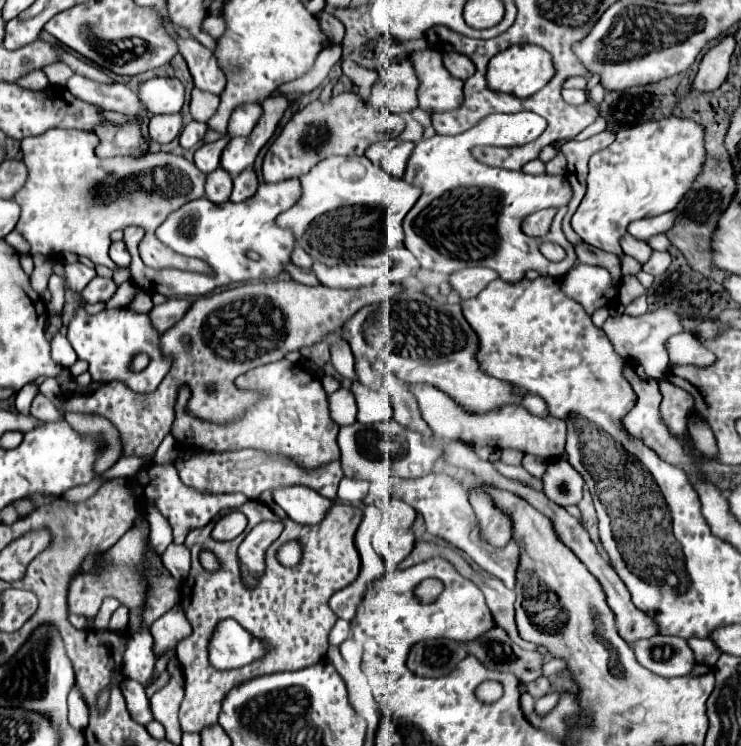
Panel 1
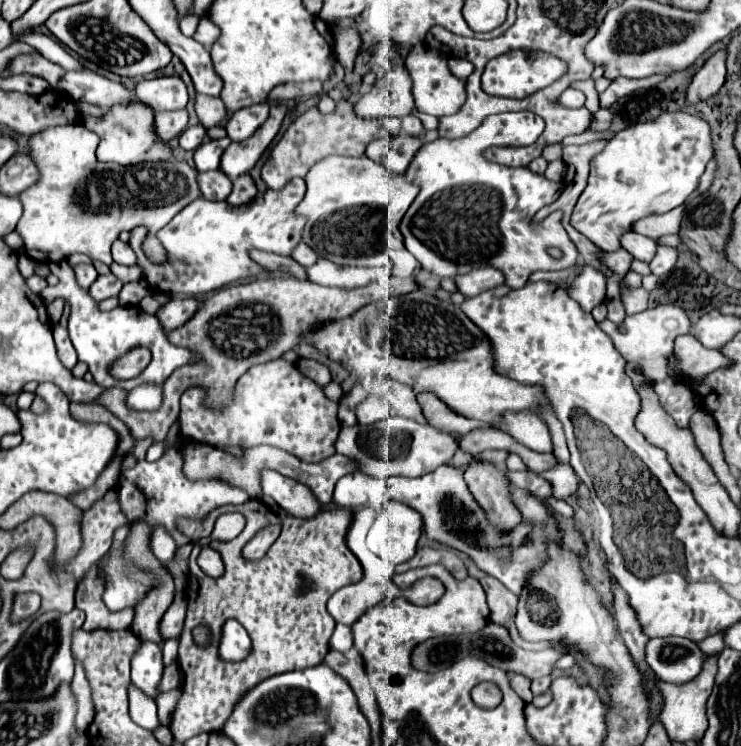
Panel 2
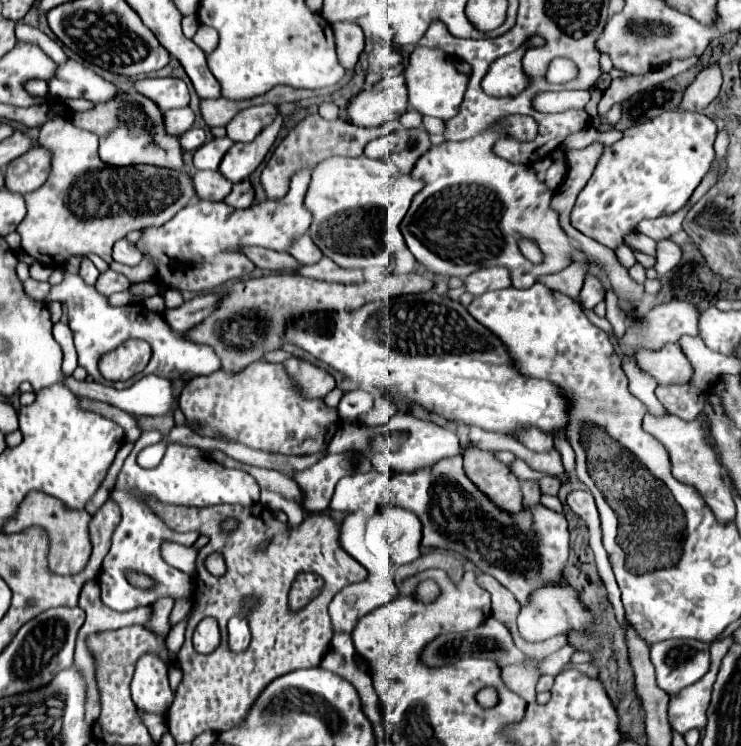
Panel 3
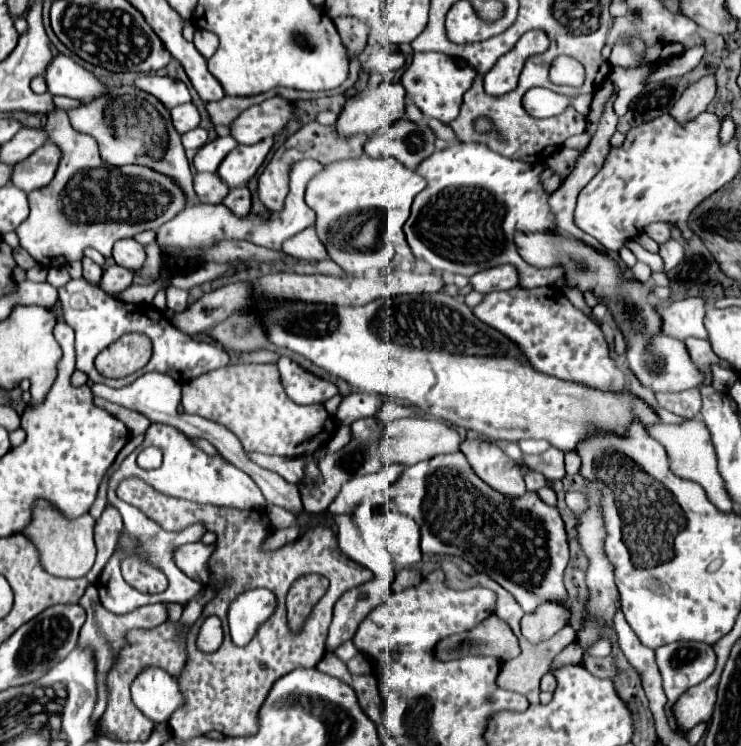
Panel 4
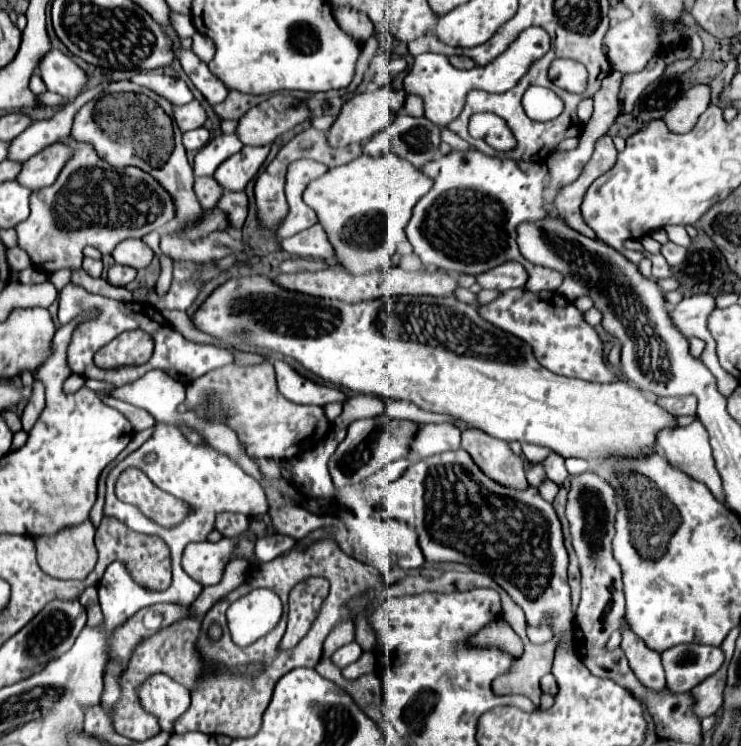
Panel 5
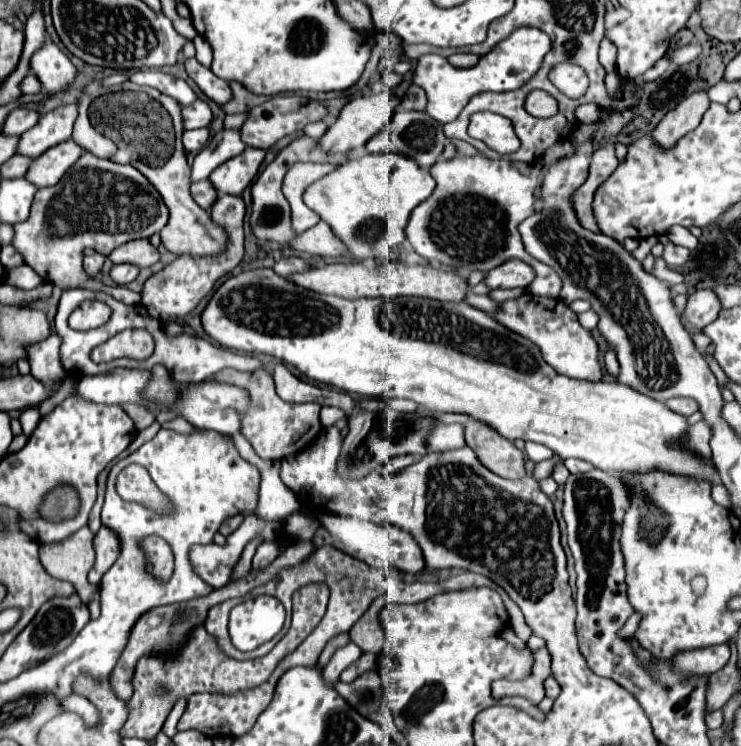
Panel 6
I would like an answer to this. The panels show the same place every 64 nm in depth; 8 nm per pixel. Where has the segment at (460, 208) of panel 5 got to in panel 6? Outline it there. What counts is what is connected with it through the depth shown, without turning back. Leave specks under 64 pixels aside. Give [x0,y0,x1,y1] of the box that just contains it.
[406,154,562,298]

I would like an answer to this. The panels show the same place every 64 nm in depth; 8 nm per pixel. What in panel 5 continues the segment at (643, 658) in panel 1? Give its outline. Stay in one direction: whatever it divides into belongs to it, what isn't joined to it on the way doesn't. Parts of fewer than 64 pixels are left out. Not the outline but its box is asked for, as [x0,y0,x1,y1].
[660,646,724,694]

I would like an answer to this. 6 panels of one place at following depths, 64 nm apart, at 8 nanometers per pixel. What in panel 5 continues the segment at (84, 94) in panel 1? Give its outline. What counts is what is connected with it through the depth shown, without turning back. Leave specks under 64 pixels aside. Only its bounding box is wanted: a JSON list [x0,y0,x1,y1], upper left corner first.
[38,48,88,100]

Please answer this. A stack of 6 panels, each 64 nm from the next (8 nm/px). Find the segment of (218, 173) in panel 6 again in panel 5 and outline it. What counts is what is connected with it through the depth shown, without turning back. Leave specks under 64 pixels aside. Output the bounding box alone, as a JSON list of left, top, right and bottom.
[214,146,270,190]

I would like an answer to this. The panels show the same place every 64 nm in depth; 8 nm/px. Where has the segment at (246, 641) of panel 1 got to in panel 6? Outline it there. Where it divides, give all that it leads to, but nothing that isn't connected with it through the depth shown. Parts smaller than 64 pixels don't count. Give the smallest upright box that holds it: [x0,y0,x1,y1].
[230,594,286,652]

